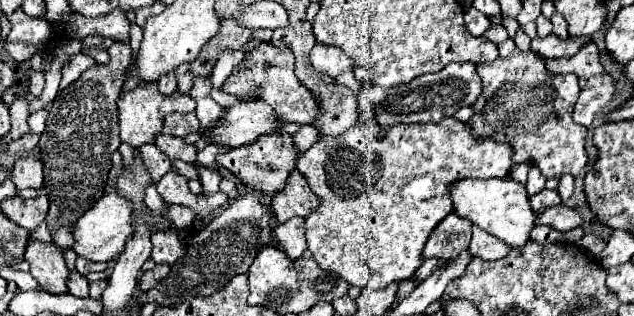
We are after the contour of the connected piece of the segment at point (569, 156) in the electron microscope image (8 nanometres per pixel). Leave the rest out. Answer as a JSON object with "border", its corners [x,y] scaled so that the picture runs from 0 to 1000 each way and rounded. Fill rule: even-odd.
{"border":[[[819,155],[800,187],[787,180],[784,199],[752,212],[752,231],[762,263],[762,294],[752,326],[746,326],[749,364],[740,383],[752,427],[787,427],[787,440],[803,440],[809,453],[809,516],[838,509],[863,566],[885,566],[894,547],[910,560],[923,535],[929,509],[923,472],[926,402],[910,396],[901,370],[913,307],[907,237],[872,237],[860,212],[860,187],[841,174],[841,161]],[[825,275],[860,275],[869,288],[825,301]]]}

